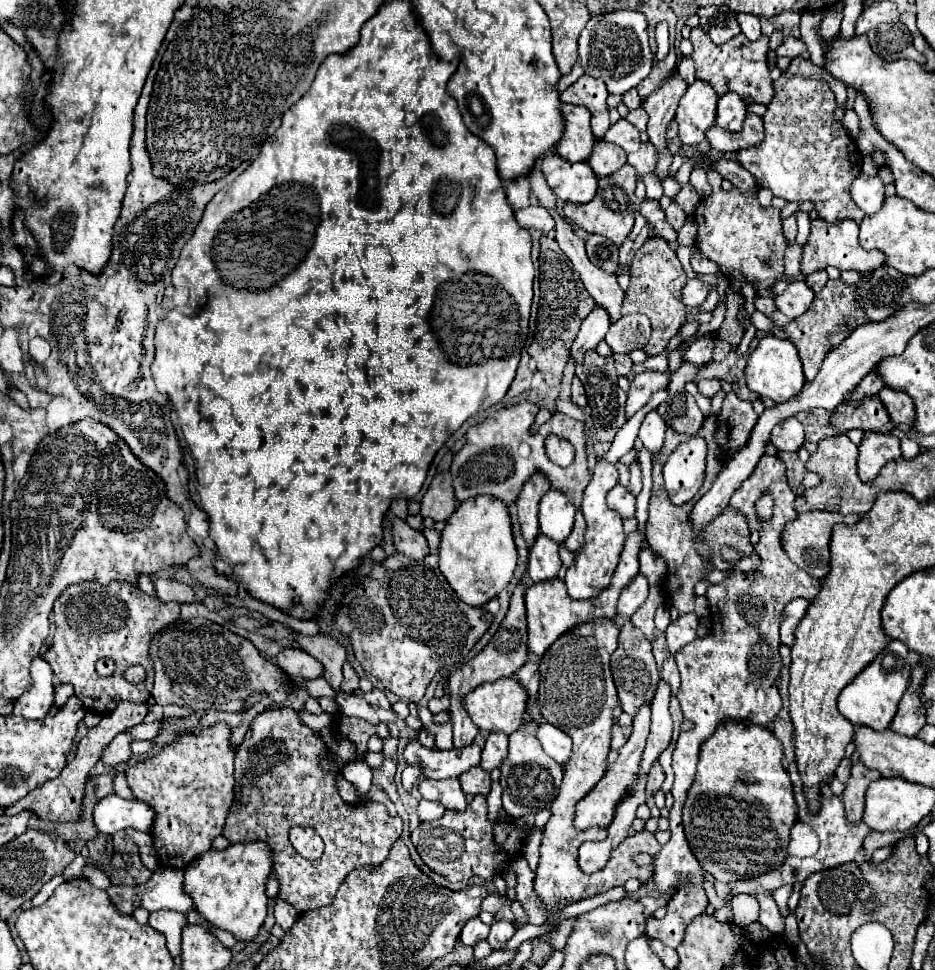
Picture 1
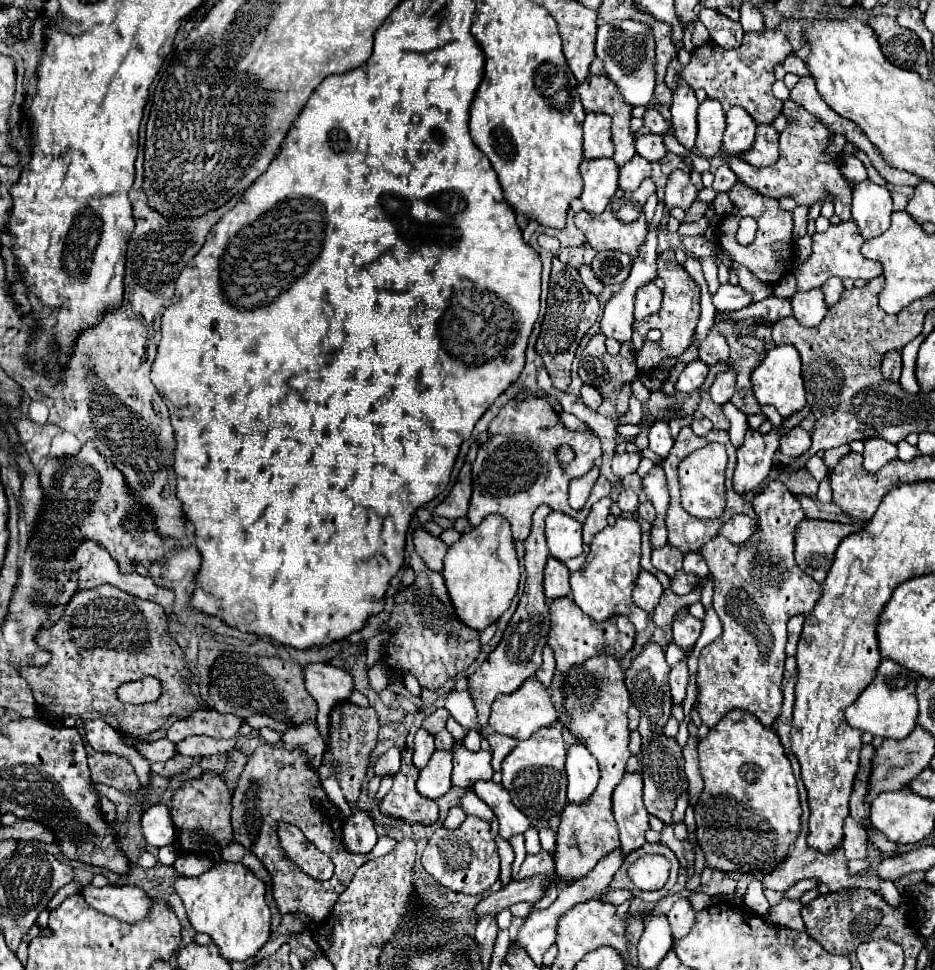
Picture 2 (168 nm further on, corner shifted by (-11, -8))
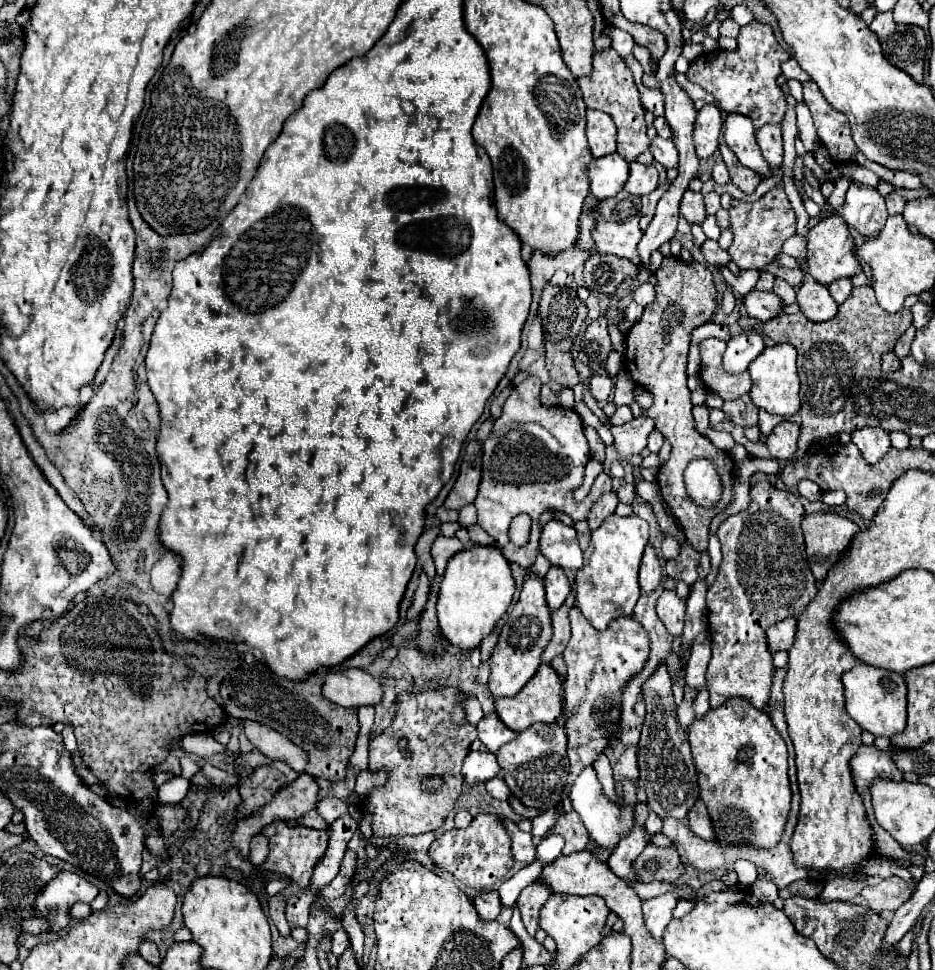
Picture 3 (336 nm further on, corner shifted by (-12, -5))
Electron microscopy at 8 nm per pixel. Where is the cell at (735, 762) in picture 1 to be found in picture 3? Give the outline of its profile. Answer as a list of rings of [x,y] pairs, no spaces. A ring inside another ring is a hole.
[[[736,696],[718,708],[710,708],[702,718],[694,718],[688,726],[688,744],[698,772],[700,798],[712,816],[716,840],[720,844],[752,844],[758,848],[772,848],[778,844],[790,812],[792,792],[788,782],[788,752],[770,716],[748,702],[750,700]]]

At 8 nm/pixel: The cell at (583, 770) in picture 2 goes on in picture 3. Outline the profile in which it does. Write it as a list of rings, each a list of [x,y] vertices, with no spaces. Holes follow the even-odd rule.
[[[592,766],[584,768],[580,772],[580,776],[576,778],[576,782],[572,784],[572,792],[570,792],[570,800],[572,800],[572,806],[574,810],[580,814],[592,842],[602,848],[602,850],[614,850],[618,846],[618,842],[630,834],[632,830],[632,824],[634,824],[634,806],[630,804],[624,804],[624,806],[618,806],[614,804],[604,792],[602,792],[602,784],[598,782],[596,778],[596,772]]]

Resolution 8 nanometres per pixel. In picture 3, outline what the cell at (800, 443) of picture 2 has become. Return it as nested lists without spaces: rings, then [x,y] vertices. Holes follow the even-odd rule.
[[[784,420],[780,422],[768,436],[766,440],[766,446],[772,454],[772,458],[778,458],[778,460],[790,460],[796,452],[796,440],[800,436],[800,426],[790,422],[790,420]]]

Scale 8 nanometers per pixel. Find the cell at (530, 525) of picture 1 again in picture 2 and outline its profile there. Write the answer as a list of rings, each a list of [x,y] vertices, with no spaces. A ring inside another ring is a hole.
[[[541,505],[533,513],[533,525],[531,533],[525,541],[525,569],[527,569],[527,585],[521,595],[521,601],[517,605],[515,615],[511,617],[501,643],[497,649],[481,663],[481,667],[469,675],[469,693],[477,709],[477,723],[479,723],[479,733],[487,727],[489,721],[489,711],[491,703],[499,693],[513,693],[523,685],[525,679],[533,677],[535,671],[541,665],[541,651],[547,643],[547,631],[549,631],[549,609],[547,609],[547,599],[543,595],[543,569],[549,557],[547,551],[547,541],[545,541],[545,519],[551,513],[549,505]]]

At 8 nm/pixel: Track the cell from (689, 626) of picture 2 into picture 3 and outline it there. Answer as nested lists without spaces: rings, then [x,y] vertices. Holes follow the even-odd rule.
[[[664,590],[656,602],[656,614],[672,636],[682,636],[684,628],[684,600],[676,590]]]

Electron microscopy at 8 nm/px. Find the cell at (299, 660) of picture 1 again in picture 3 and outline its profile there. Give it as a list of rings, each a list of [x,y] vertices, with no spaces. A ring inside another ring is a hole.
[[[328,670],[322,688],[324,696],[344,708],[376,706],[382,702],[382,684],[378,678],[370,676],[366,670]]]

